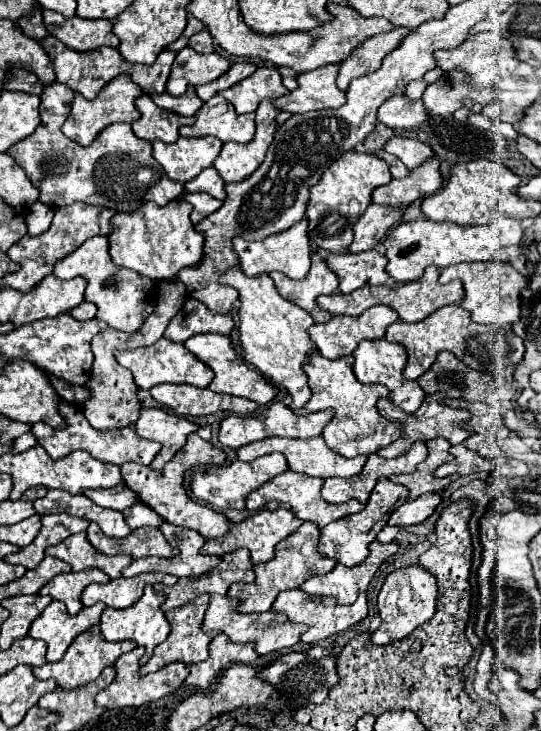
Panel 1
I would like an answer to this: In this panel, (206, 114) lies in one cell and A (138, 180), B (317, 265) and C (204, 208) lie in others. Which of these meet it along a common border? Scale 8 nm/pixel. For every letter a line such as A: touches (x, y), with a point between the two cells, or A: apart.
A: apart
B: apart
C: apart

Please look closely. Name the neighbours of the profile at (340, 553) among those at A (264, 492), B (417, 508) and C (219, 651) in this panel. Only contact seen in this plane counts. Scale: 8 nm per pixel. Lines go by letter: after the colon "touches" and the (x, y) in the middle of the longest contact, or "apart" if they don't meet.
A: touches (344, 516)
B: touches (394, 510)
C: apart

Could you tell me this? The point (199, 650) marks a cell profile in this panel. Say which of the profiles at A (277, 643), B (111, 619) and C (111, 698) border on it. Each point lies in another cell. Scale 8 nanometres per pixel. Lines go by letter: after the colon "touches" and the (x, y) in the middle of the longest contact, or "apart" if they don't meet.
A: touches (203, 617)
B: touches (162, 641)
C: touches (154, 671)

